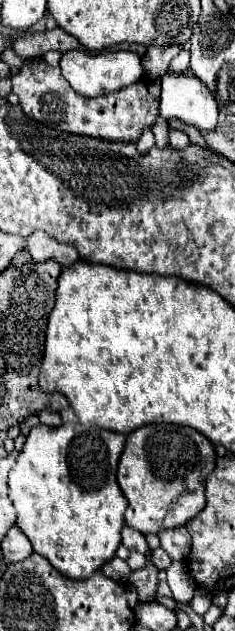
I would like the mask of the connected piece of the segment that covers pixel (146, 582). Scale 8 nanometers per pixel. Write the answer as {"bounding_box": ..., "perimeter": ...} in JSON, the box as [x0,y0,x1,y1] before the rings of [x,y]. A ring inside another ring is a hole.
{"bounding_box":[131,559,157,603],"perimeter":[[[147,559],[147,565],[143,569],[133,571],[131,581],[137,587],[139,603],[151,603],[155,593],[157,593],[157,569],[151,565],[149,559]]]}

